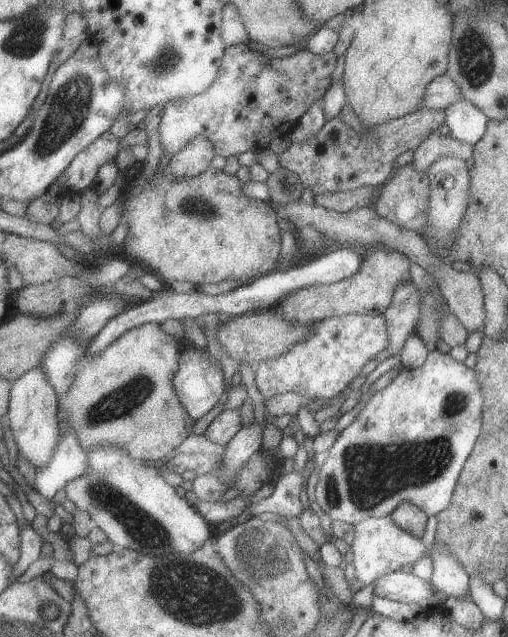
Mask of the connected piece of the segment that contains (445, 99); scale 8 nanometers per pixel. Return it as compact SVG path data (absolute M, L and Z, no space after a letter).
M439 75L432 78L428 82L428 86L424 88L424 98L422 104L416 108L417 110L444 110L452 102L456 102L460 96L460 90L456 88L454 82L446 75Z

